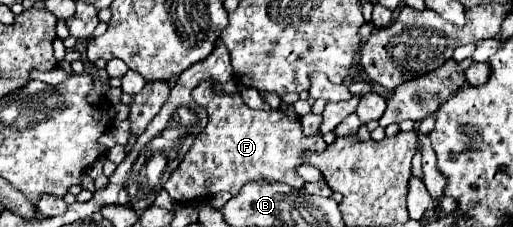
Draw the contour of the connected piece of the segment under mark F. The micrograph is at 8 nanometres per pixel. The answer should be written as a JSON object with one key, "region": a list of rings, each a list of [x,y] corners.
{"region":[[[205,80],[193,90],[193,100],[209,114],[209,124],[165,182],[169,196],[175,202],[211,198],[221,190],[235,196],[245,182],[257,178],[281,180],[293,188],[303,188],[305,180],[297,176],[297,168],[303,164],[303,152],[323,152],[327,148],[321,134],[307,138],[301,132],[299,116],[287,116],[281,110],[253,110],[243,102],[239,92],[219,94],[213,86],[213,80]]]}

